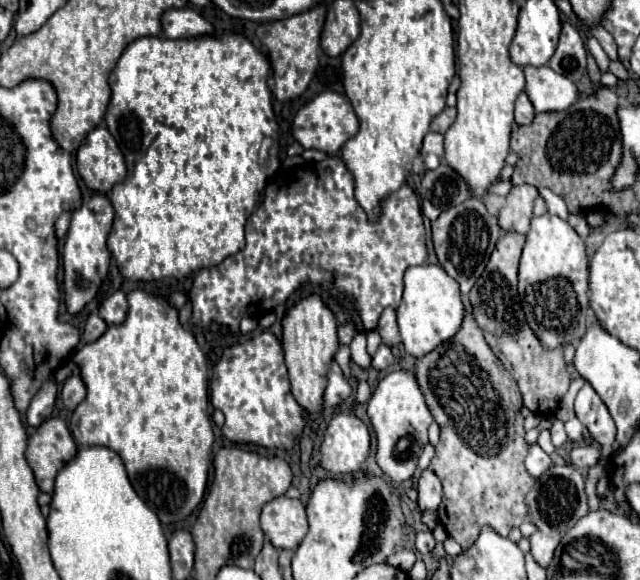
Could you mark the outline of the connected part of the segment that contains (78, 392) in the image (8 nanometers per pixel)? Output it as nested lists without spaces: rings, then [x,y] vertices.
[[[72,375],[64,381],[64,387],[62,387],[62,403],[66,409],[76,409],[78,403],[84,401],[86,397],[86,387],[82,383],[82,379],[78,375]]]

